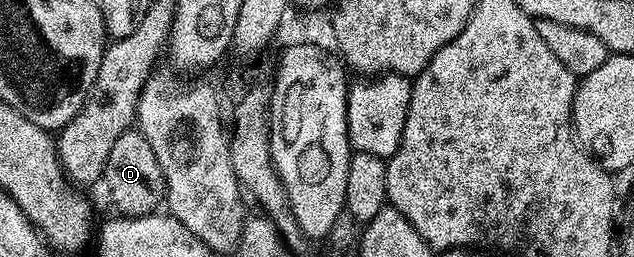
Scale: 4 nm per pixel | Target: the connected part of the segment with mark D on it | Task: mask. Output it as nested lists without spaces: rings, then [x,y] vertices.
[[[131,128],[116,140],[116,145],[112,147],[112,156],[108,156],[108,164],[104,175],[104,187],[110,193],[110,198],[114,201],[114,206],[119,215],[128,218],[139,218],[145,214],[155,213],[163,205],[166,196],[166,181],[164,172],[160,168],[160,160],[156,160],[156,152],[152,152],[152,144],[143,136],[142,131]]]

